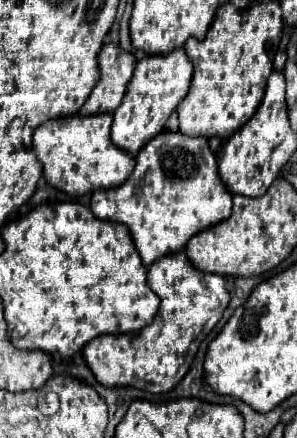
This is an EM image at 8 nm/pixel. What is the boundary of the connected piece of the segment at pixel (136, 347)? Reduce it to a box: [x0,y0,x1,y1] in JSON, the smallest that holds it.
[84,251,230,393]

